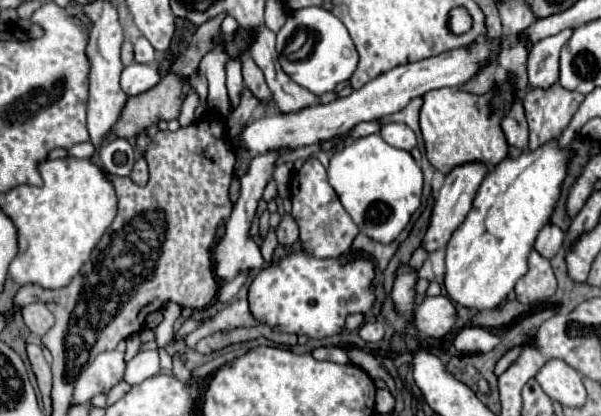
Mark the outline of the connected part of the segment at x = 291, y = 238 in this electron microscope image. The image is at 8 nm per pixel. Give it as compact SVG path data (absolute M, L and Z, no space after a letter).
M283 216L281 224L277 228L277 240L285 248L291 248L299 242L299 228L291 216Z

